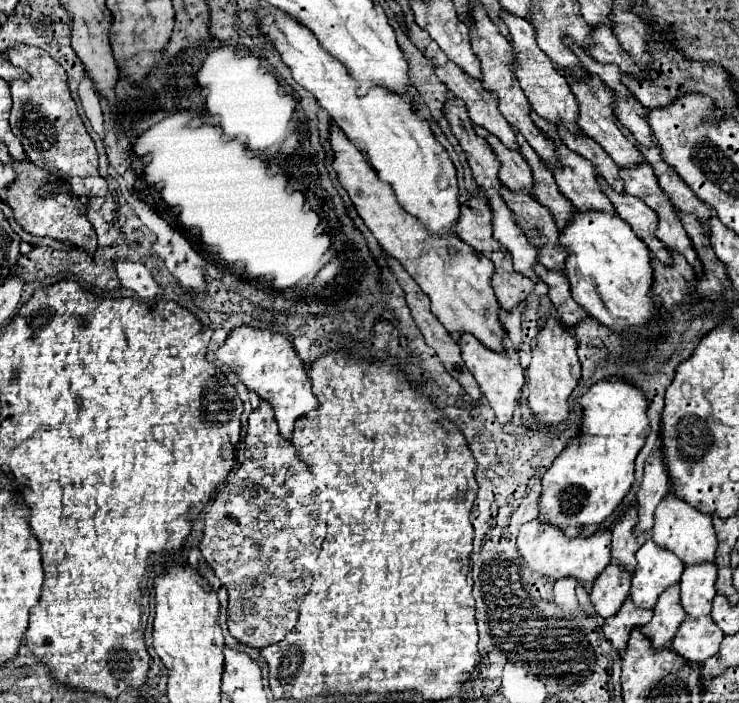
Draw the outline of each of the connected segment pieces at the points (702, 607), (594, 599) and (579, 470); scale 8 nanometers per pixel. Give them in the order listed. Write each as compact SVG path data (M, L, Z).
M714 564L684 568L682 580L680 580L680 602L688 618L700 618L704 614L710 614L712 600L716 596L714 582L716 582Z
M610 564L600 578L594 580L590 602L598 616L604 620L616 616L624 600L630 596L630 574L618 564Z
M602 380L590 386L590 390L580 398L584 408L582 420L582 434L578 442L570 442L562 454L552 462L548 472L542 476L542 496L538 500L540 520L558 526L560 530L568 526L586 528L590 524L602 524L622 502L622 498L630 492L634 484L634 460L638 450L644 446L644 440L650 432L648 418L646 418L646 398L644 394L622 382L622 380Z

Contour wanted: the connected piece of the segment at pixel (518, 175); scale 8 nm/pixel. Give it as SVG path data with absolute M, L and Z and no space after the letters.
M474 126L474 130L476 130L478 136L486 138L486 142L494 150L494 154L500 158L500 162L502 162L502 168L500 168L500 180L502 180L502 184L508 190L512 190L512 192L526 190L528 194L534 196L532 170L526 164L526 160L522 158L522 154L506 148L494 134L488 134L488 130L484 130L482 126Z

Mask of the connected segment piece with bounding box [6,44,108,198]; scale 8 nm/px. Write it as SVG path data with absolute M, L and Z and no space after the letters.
M26 44L10 46L6 54L14 66L20 66L30 74L30 80L16 80L10 86L14 102L10 126L22 142L28 160L38 168L64 178L78 198L104 196L108 192L108 184L98 174L98 152L82 124L82 118L78 116L64 68L44 50Z

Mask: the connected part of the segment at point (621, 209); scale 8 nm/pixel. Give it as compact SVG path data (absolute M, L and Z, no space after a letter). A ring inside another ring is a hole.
M598 176L598 182L602 190L608 194L610 202L614 204L618 216L632 226L636 236L650 248L652 256L658 258L662 264L672 264L670 250L656 238L656 226L658 226L656 214L640 198L634 198L630 194L616 194L614 188L606 184L604 178Z

